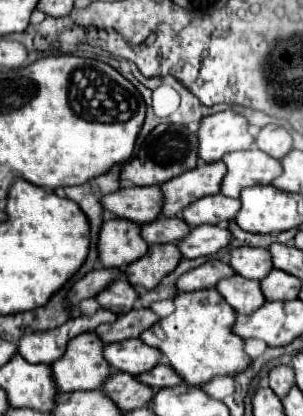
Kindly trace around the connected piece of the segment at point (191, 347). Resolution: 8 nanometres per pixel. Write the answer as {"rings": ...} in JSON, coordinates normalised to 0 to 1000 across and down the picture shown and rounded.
{"rings":[[[710,695],[584,704],[571,728],[578,748],[472,796],[459,815],[492,834],[525,839],[538,863],[617,925],[663,925],[710,901],[776,901],[828,873],[828,858],[802,844],[802,815],[762,796],[776,748]]]}

